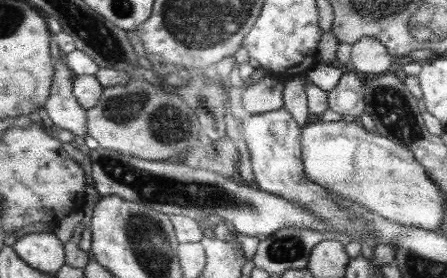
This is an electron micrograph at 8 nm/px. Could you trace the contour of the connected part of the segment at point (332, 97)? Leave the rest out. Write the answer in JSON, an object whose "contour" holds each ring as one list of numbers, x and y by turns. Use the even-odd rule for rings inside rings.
{"contour":[[350,69,343,73,336,88,328,93,328,106,330,110,338,112,347,119,357,119,365,111,364,93,366,85,364,80,359,78,355,71]]}

